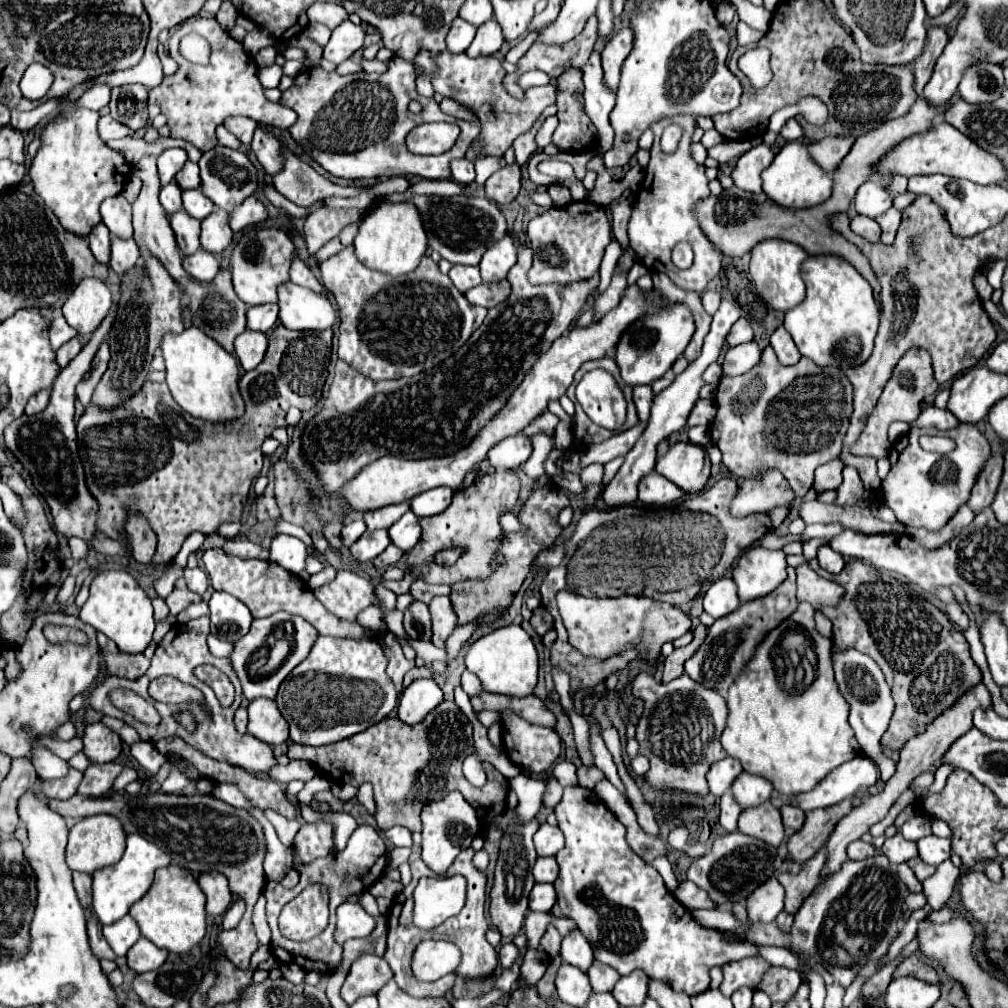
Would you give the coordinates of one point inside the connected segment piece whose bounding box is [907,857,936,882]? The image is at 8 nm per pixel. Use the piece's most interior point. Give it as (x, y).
(923, 871)

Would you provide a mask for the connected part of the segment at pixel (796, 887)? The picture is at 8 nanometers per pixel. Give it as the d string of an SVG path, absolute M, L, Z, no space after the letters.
M823 845L807 863L803 863L797 875L787 873L787 871L779 875L781 885L785 885L785 911L787 913L795 913L803 905L803 899L807 899L807 895L819 885L825 861L827 861L827 845Z

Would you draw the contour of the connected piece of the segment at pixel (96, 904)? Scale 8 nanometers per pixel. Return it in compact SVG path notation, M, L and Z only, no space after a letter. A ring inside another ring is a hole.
M129 835L127 837L127 849L121 857L119 863L105 867L103 871L97 871L93 877L93 909L95 915L103 925L119 921L123 915L127 915L129 907L137 903L151 887L153 875L159 867L169 867L171 857L161 851L155 843L139 837L139 835Z

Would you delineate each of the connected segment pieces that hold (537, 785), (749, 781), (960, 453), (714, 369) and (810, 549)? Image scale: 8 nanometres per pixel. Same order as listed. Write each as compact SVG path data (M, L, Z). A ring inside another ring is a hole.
M519 773L517 777L513 777L509 781L509 787L517 793L519 797L519 805L515 809L507 809L503 813L503 817L497 817L497 827L499 829L509 829L509 825L513 823L513 819L519 819L519 825L527 825L541 809L541 797L545 793L545 785L547 781L537 781L531 779L525 773Z
M743 771L735 779L735 783L731 787L731 793L735 795L737 803L743 809L747 809L747 807L757 807L757 805L765 803L773 793L773 785L761 775L753 775L753 773Z
M959 425L951 431L937 431L937 429L919 429L911 427L909 433L897 441L889 451L891 471L883 485L883 503L891 507L895 517L909 527L925 527L929 531L937 531L955 515L955 511L969 499L971 487L975 483L975 475L979 475L979 467L983 459L991 455L989 443L983 433L975 425ZM933 433L943 435L955 441L955 449L947 455L923 451L917 443L919 435Z
M713 363L713 365L711 365L711 367L707 367L707 371L703 373L703 381L713 385L713 383L719 383L721 375L723 375L723 371L721 371L721 365L719 365L719 363Z
M817 537L817 539L811 539L807 543L803 543L803 555L809 559L815 559L817 557L817 551L819 547L827 545L828 542L825 539Z

